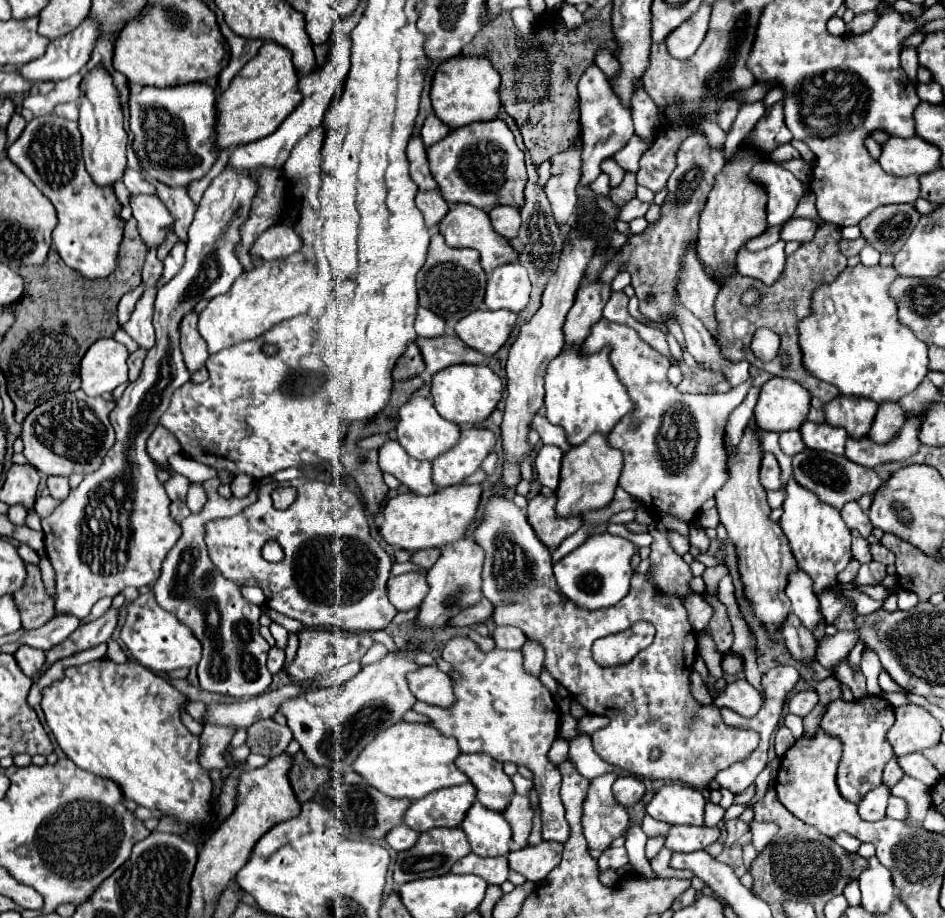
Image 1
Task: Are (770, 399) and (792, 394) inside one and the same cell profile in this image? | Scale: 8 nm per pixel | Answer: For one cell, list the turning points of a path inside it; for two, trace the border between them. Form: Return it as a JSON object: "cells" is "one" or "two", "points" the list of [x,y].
{"cells":"one","points":[[781,401]]}

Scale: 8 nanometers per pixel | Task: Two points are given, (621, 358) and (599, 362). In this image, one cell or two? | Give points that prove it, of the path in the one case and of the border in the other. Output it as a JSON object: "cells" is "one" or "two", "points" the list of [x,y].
{"cells":"two","points":[[582,345],[583,354],[594,354],[600,352],[603,348],[610,348],[610,361],[616,370],[617,376],[624,382],[633,403],[631,412]]}

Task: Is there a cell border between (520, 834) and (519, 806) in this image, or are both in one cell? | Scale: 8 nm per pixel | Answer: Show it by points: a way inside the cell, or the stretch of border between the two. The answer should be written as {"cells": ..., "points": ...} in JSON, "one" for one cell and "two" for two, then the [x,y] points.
{"cells":"one","points":[[524,820]]}

